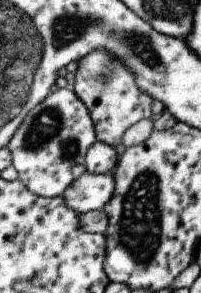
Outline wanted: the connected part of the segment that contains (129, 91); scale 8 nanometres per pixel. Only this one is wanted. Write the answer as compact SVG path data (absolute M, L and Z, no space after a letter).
M94 50L80 60L73 91L89 110L97 140L114 148L122 144L124 132L130 126L152 116L153 98L138 90L132 70L106 50Z

